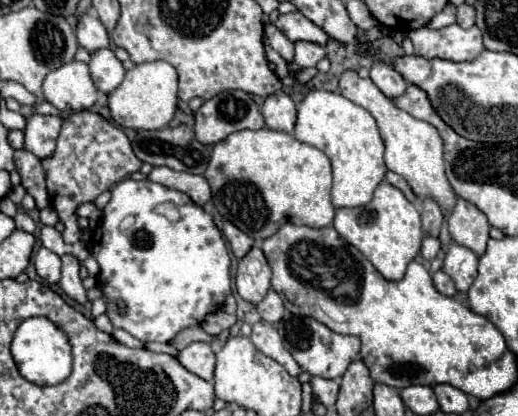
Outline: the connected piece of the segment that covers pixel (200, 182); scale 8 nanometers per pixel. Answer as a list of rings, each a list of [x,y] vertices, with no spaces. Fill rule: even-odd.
[[[153,168],[147,178],[167,188],[185,192],[197,206],[203,206],[205,202],[211,200],[211,188],[203,176],[189,172],[175,172],[171,168]]]

